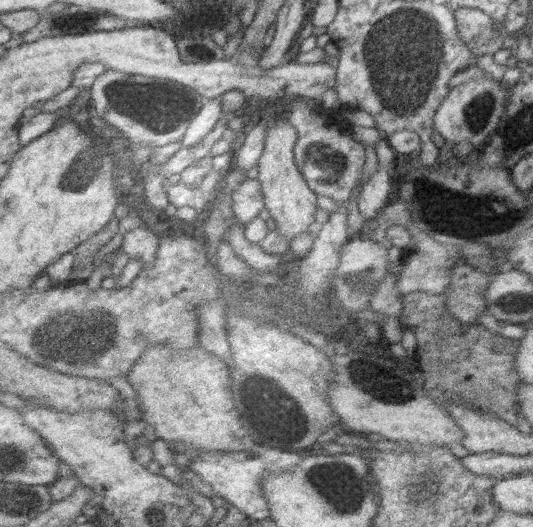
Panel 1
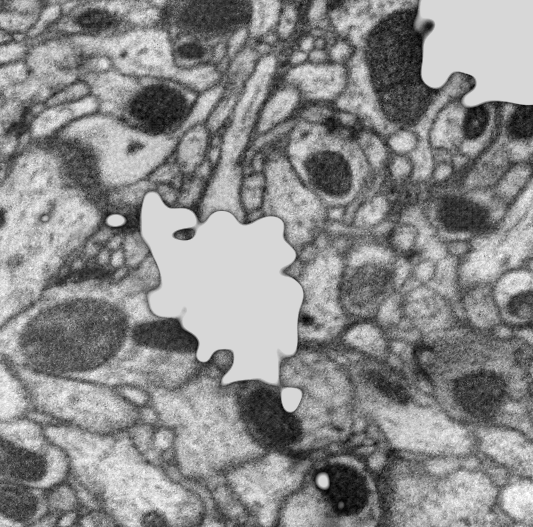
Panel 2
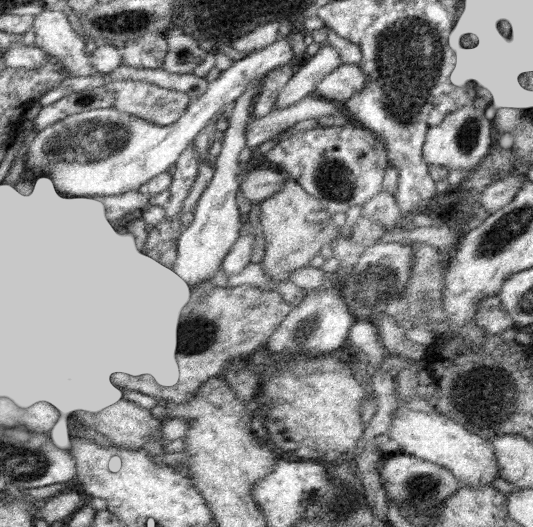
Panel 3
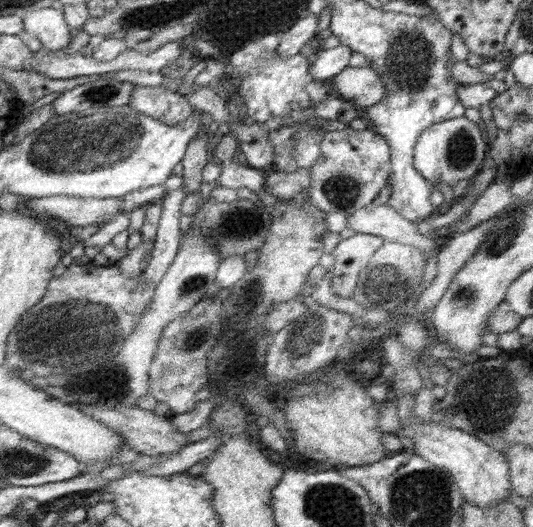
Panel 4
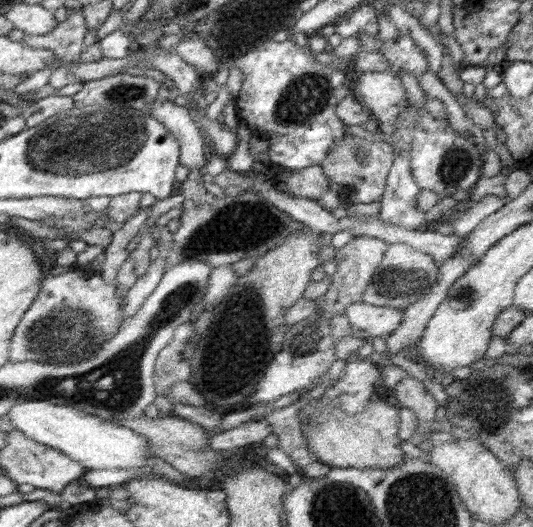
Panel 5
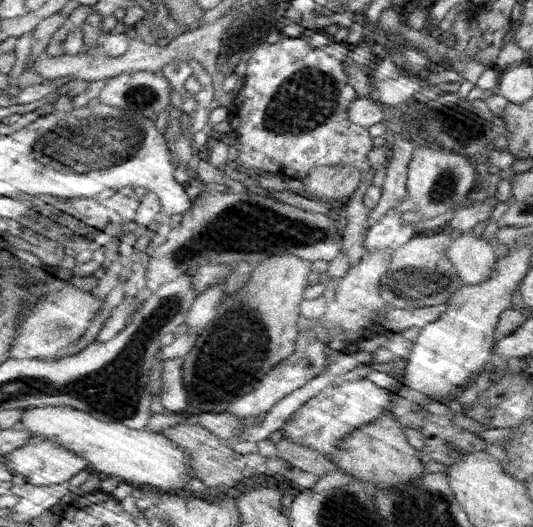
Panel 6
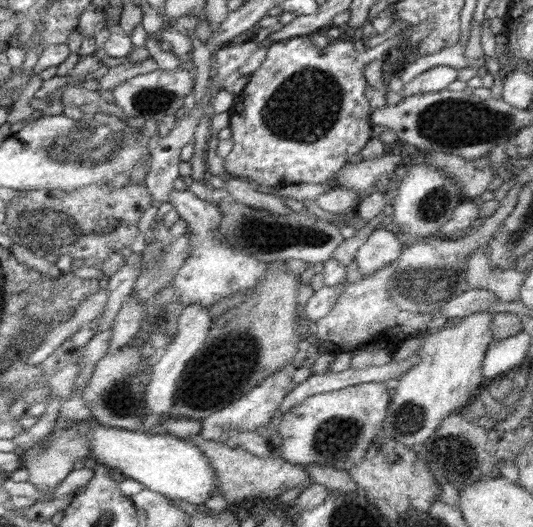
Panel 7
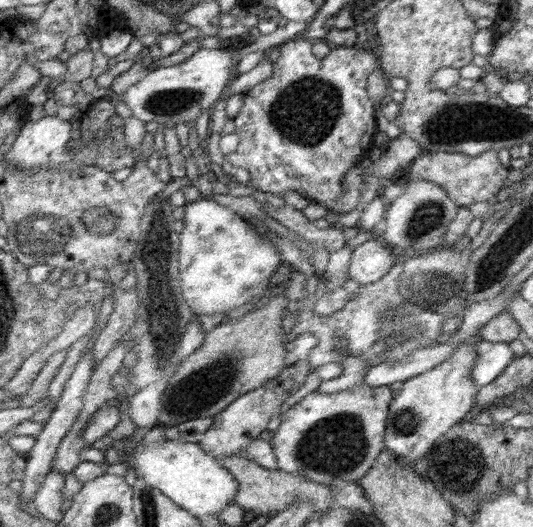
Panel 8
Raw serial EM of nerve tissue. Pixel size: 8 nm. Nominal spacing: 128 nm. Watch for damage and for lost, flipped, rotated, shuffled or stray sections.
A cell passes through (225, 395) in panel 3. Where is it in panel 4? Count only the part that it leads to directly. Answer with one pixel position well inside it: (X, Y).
(244, 478)

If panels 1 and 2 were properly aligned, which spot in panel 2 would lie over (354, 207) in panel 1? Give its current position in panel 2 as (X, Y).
(354, 207)

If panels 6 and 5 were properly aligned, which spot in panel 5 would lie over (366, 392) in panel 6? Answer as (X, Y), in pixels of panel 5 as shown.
(366, 392)

